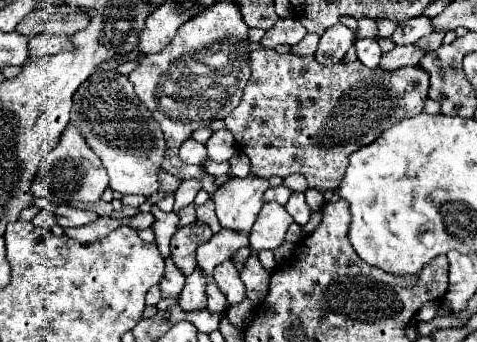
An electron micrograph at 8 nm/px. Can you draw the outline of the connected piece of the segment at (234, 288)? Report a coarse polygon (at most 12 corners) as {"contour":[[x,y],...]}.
{"contour":[[231,261],[217,265],[213,277],[229,305],[245,299],[245,287]]}

